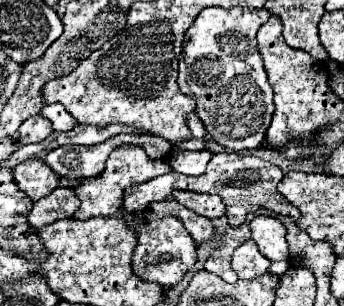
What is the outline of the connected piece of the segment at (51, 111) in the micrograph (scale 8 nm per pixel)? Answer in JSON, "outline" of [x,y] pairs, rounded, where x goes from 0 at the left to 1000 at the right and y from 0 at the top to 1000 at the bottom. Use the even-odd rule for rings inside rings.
{"outline":[[[169,337],[134,343],[116,376],[128,376],[157,408],[157,428],[203,428],[221,408],[221,389],[192,363],[186,343],[169,343]]]}

